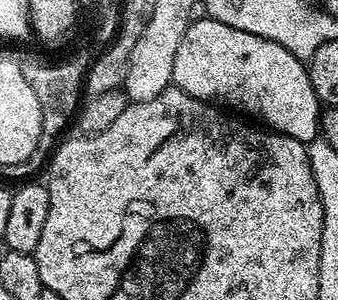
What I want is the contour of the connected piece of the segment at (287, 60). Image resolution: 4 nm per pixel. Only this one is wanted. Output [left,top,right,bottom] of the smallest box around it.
[172,16,320,143]

